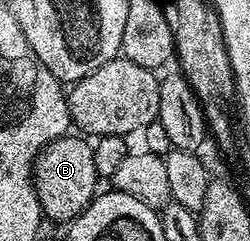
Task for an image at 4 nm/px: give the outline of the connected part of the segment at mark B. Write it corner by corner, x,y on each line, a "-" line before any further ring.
80,134
60,136
37,154
36,163
32,166
32,181
38,194
40,211
47,219
49,216
52,220
71,222
84,213
88,203
97,195
93,145
86,141

